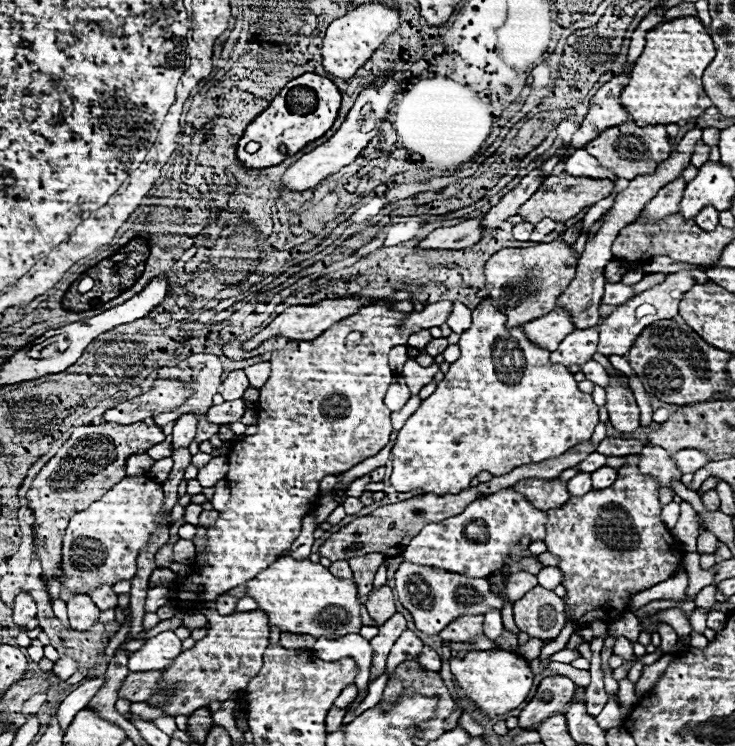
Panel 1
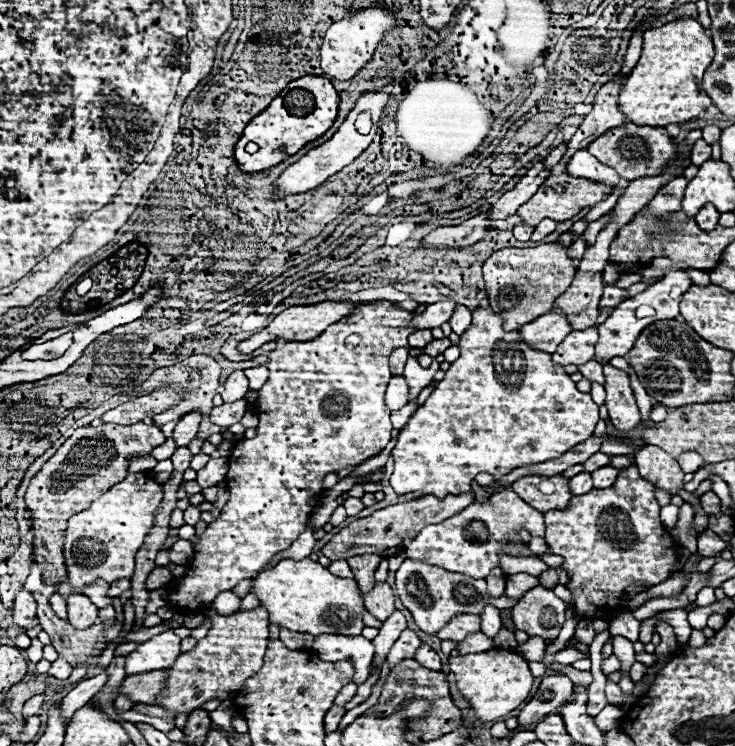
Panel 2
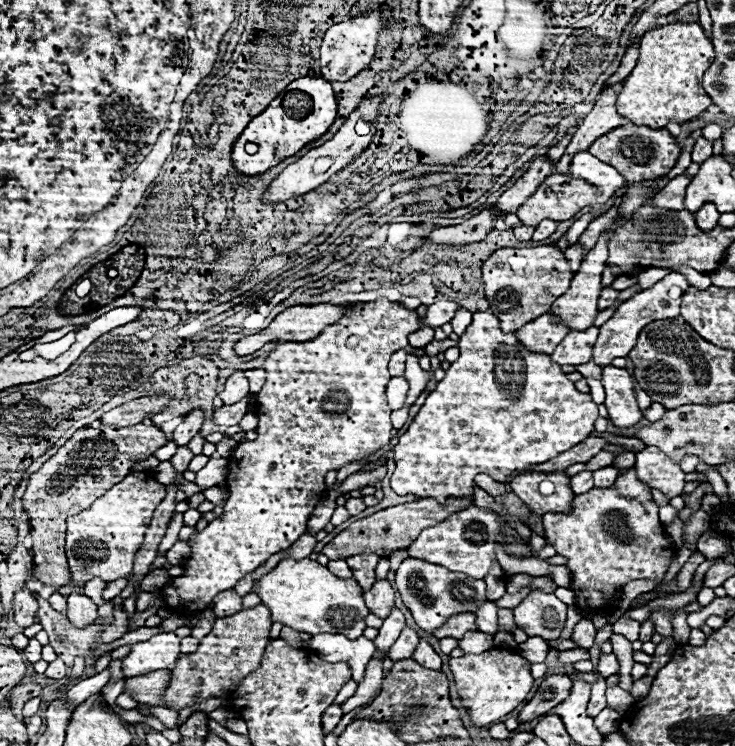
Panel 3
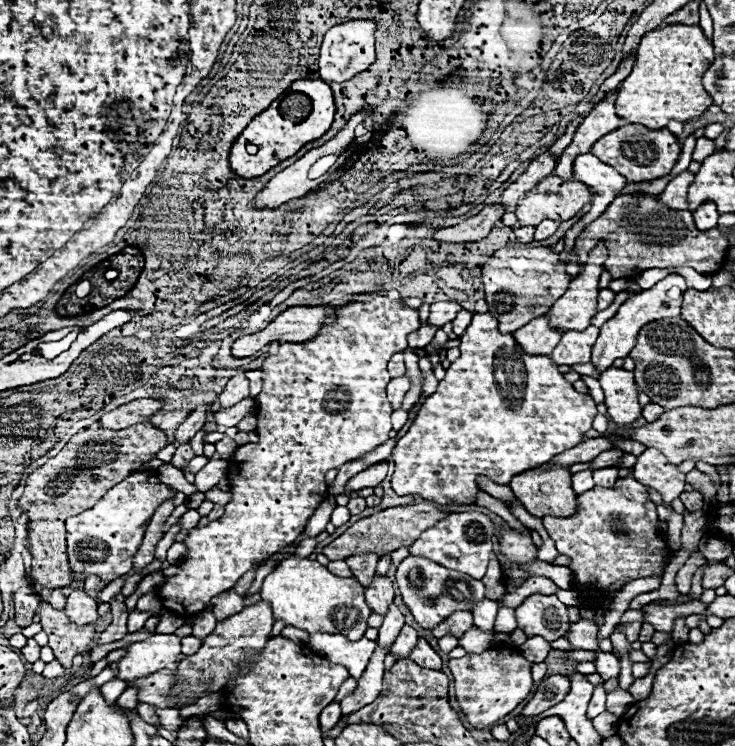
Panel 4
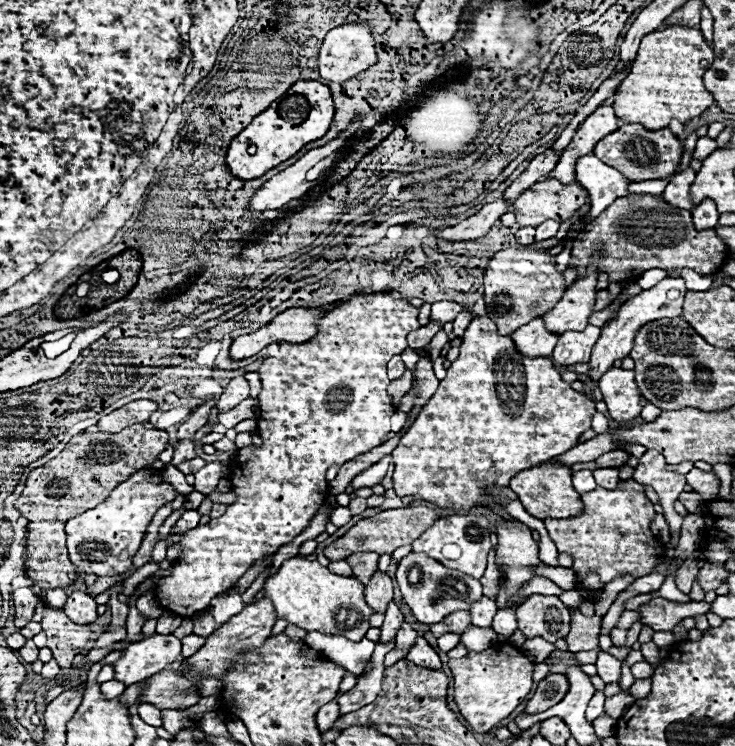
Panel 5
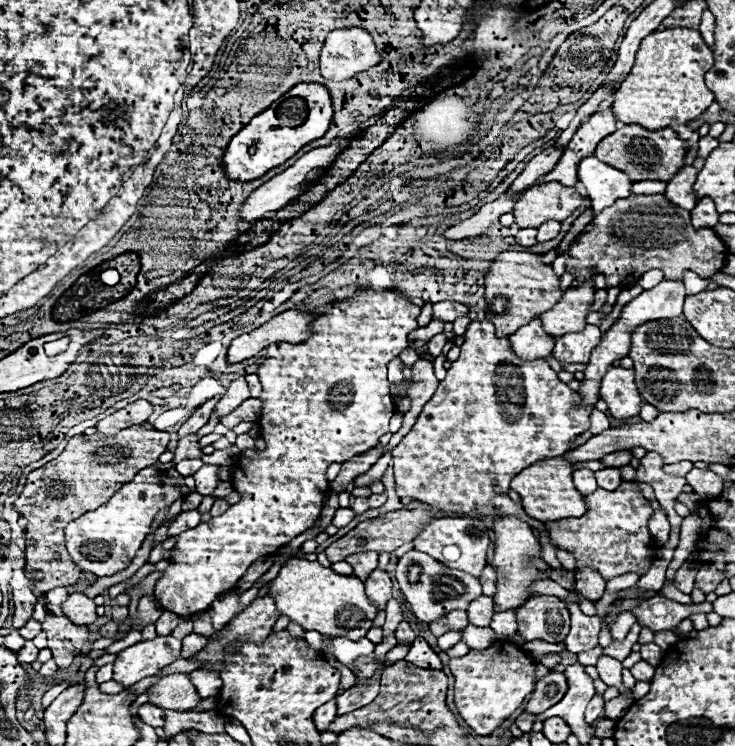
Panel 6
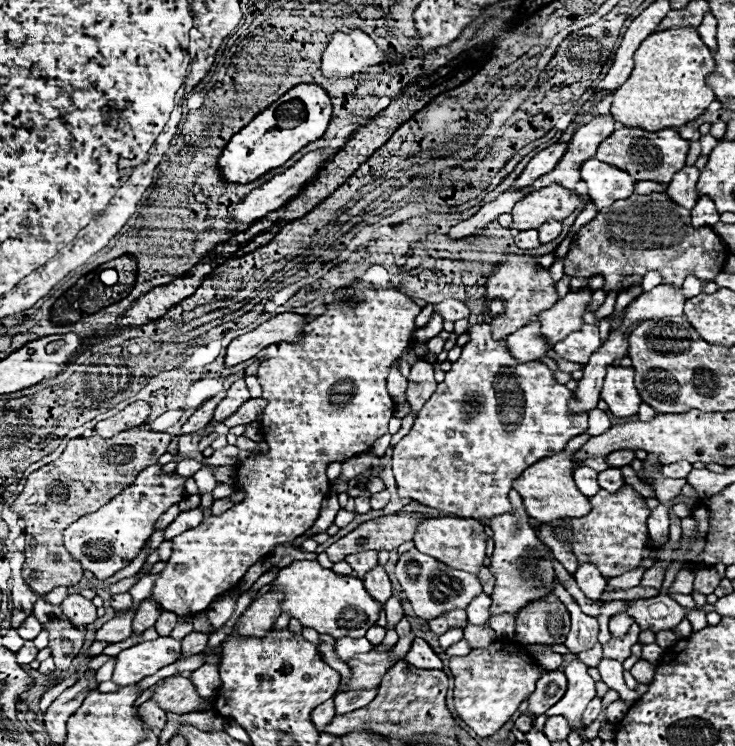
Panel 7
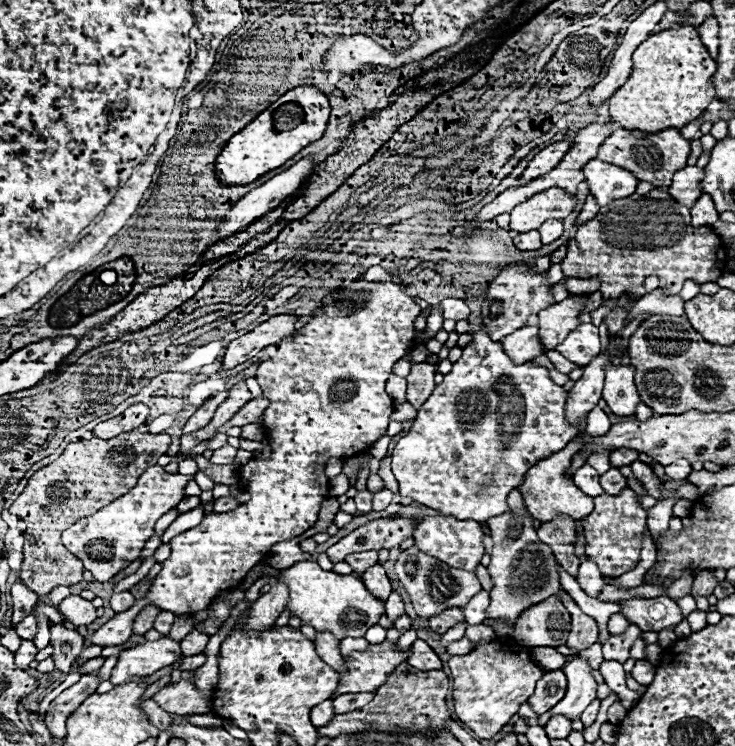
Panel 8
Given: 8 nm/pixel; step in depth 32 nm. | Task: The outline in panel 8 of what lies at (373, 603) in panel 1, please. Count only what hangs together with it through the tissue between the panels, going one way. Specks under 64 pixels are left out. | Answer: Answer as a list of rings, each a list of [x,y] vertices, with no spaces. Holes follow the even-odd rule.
[[[380,564],[366,570],[362,574],[362,580],[364,580],[366,588],[370,590],[370,594],[374,594],[380,602],[386,602],[386,598],[392,594],[390,580],[388,580],[388,576],[386,576],[386,572],[384,572],[384,568]]]

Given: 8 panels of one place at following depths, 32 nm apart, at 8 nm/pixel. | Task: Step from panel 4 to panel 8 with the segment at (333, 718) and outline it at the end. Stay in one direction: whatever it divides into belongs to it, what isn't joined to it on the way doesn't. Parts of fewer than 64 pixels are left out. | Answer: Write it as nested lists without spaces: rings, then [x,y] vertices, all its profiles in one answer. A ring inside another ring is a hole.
[[[331,699],[320,702],[320,704],[318,704],[318,706],[314,706],[314,710],[310,712],[312,724],[314,724],[316,728],[326,726],[326,722],[330,722],[330,718],[332,718],[332,716],[334,716],[334,708]]]

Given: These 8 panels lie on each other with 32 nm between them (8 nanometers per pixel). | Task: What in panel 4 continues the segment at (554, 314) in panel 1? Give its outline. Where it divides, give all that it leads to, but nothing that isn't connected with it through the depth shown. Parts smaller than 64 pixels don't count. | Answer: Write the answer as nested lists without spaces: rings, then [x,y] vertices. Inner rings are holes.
[[[540,316],[540,318],[530,320],[520,330],[516,330],[514,338],[526,354],[552,354],[554,346],[560,342],[564,332],[566,330],[552,328],[548,324],[548,318]]]

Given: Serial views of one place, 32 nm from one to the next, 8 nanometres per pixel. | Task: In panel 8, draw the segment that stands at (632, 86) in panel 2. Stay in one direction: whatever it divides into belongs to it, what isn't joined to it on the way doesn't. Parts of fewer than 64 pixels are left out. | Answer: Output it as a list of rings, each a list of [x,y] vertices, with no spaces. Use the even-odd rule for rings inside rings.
[[[694,26],[662,30],[644,40],[634,56],[634,68],[624,86],[610,98],[610,118],[626,130],[660,132],[666,128],[682,128],[696,120],[714,100],[710,76],[716,72],[716,62],[700,42]]]

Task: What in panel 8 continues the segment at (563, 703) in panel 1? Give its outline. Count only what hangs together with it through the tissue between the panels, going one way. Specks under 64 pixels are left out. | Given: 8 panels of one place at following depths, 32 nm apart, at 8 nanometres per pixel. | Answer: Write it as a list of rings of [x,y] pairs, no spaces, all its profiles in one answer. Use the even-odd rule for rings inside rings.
[[[550,670],[544,672],[544,676],[536,684],[536,692],[528,698],[530,708],[534,708],[536,714],[548,712],[552,706],[556,706],[566,694],[566,676],[562,670]]]

